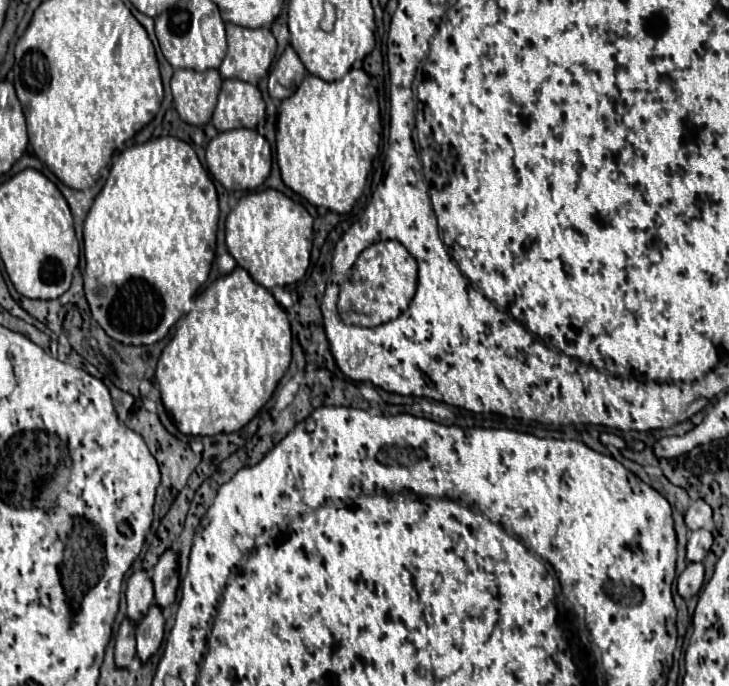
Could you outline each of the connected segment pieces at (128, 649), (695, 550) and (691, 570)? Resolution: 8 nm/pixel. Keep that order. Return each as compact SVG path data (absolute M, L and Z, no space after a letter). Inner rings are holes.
M128 619L122 621L118 635L116 635L116 647L114 647L114 661L118 669L124 669L130 665L130 661L136 655L136 639L134 639L134 627Z
M702 529L702 531L692 531L688 545L686 545L686 557L688 561L702 561L706 557L706 553L710 551L712 545L712 533Z
M688 563L688 567L682 571L682 575L678 577L678 583L676 583L678 595L688 601L690 597L694 597L700 591L702 583L704 583L704 565Z

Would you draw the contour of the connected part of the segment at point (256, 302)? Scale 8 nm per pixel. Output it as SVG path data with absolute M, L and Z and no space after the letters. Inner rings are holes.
M242 267L204 289L172 341L164 347L156 381L162 403L184 435L218 435L242 429L272 397L292 359L286 311Z

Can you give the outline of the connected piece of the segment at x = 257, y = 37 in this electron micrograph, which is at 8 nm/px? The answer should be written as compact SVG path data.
M234 23L226 25L228 51L220 65L222 79L258 83L268 75L276 55L276 39L270 29L246 29Z

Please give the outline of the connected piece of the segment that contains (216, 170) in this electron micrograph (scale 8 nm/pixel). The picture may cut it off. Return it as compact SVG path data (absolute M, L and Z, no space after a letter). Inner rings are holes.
M232 129L218 133L206 147L206 166L214 180L228 191L253 192L260 188L270 175L272 151L268 141L252 129Z

